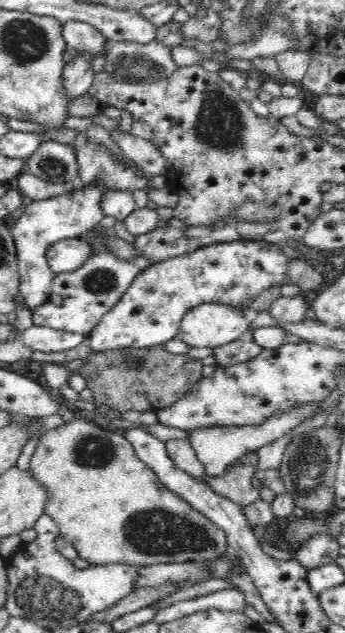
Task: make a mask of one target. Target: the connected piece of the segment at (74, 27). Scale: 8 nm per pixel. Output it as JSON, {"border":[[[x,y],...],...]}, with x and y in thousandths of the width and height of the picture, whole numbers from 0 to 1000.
{"border":[[[203,32],[180,43],[194,73],[212,74],[226,82],[264,82],[281,85],[299,77],[307,60],[258,36]]]}

